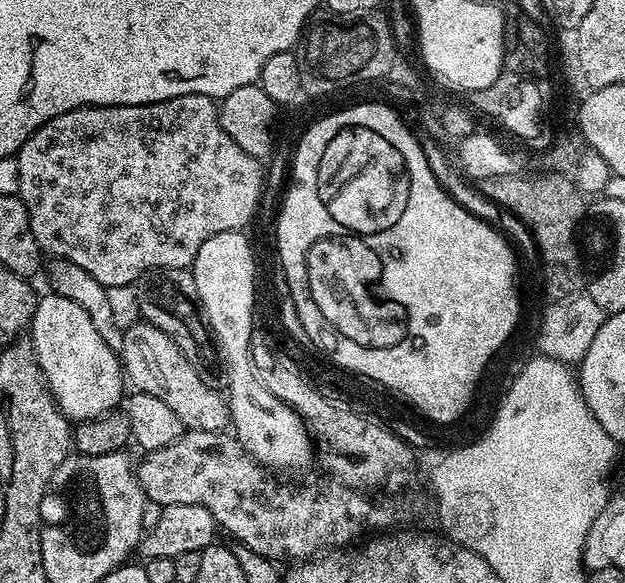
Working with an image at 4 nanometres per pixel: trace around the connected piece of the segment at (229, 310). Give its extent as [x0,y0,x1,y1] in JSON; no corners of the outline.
[189,231,313,469]

